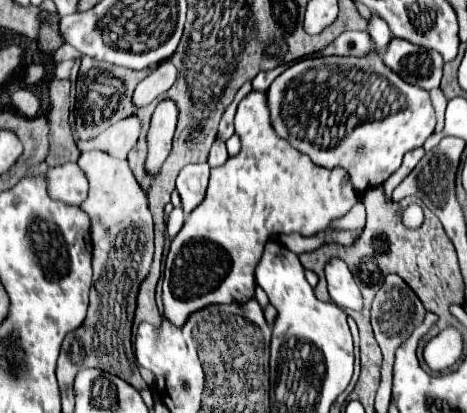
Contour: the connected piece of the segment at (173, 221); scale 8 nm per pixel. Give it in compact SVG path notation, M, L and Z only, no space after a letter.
M174 208L170 212L168 220L166 220L166 232L168 232L168 236L174 238L180 232L182 224L184 224L184 212L182 212L182 208Z

